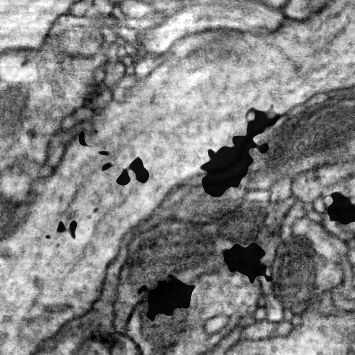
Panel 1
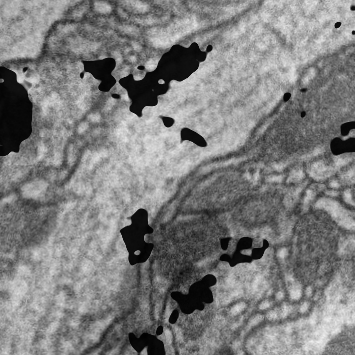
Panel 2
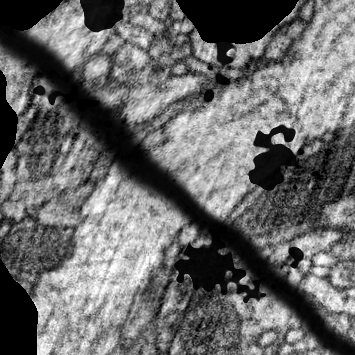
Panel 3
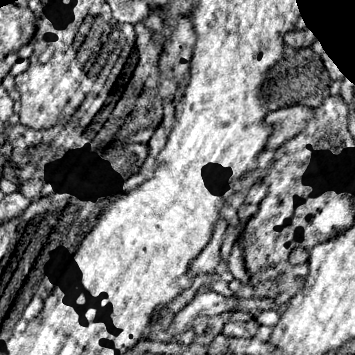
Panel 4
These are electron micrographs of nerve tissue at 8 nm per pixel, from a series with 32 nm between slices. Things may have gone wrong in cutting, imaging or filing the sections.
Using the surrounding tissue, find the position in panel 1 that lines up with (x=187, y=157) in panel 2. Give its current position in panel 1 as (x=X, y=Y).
(x=173, y=168)

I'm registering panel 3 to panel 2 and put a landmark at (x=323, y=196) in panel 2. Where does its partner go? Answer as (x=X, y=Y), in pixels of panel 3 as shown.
(x=308, y=275)

